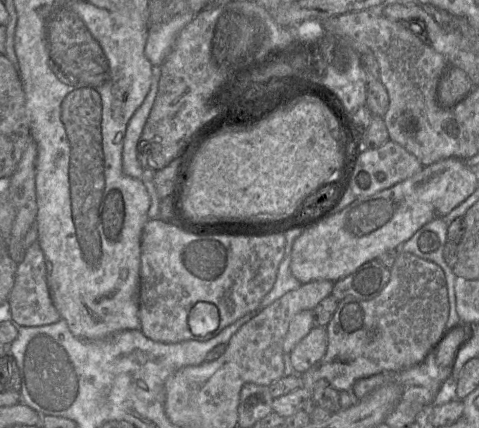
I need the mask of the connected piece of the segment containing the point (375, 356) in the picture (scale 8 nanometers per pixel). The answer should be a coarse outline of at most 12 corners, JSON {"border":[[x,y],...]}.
{"border":[[400,252],[372,299],[338,301],[301,377],[337,391],[421,363],[446,327],[443,270]]}

